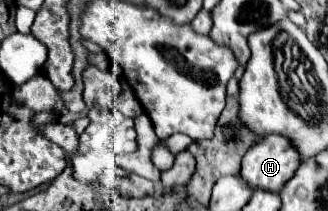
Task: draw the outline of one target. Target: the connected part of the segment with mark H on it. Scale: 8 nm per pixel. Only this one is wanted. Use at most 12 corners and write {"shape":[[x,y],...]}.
{"shape":[[265,135],[239,175],[253,189],[279,191],[301,157],[285,135]]}

